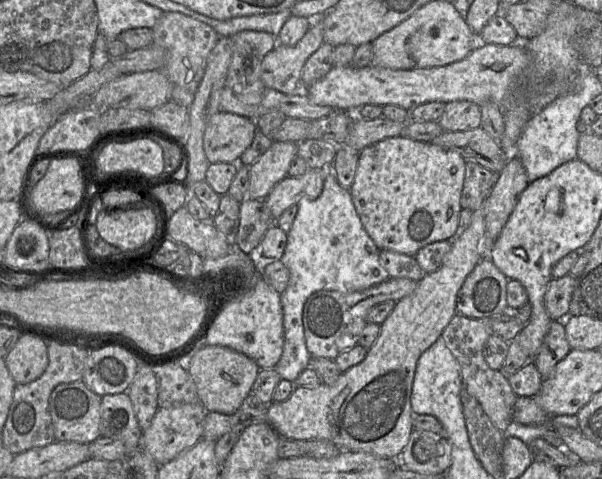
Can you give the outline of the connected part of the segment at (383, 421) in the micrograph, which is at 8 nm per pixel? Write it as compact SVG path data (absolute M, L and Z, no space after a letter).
M484 203L472 212L467 229L452 240L440 268L417 281L414 291L398 300L380 325L380 333L363 361L342 372L332 385L296 386L289 398L270 402L267 422L282 438L328 440L342 451L363 451L396 459L413 431L411 394L421 354L457 314L456 299L466 277L481 260L478 244L485 233Z

